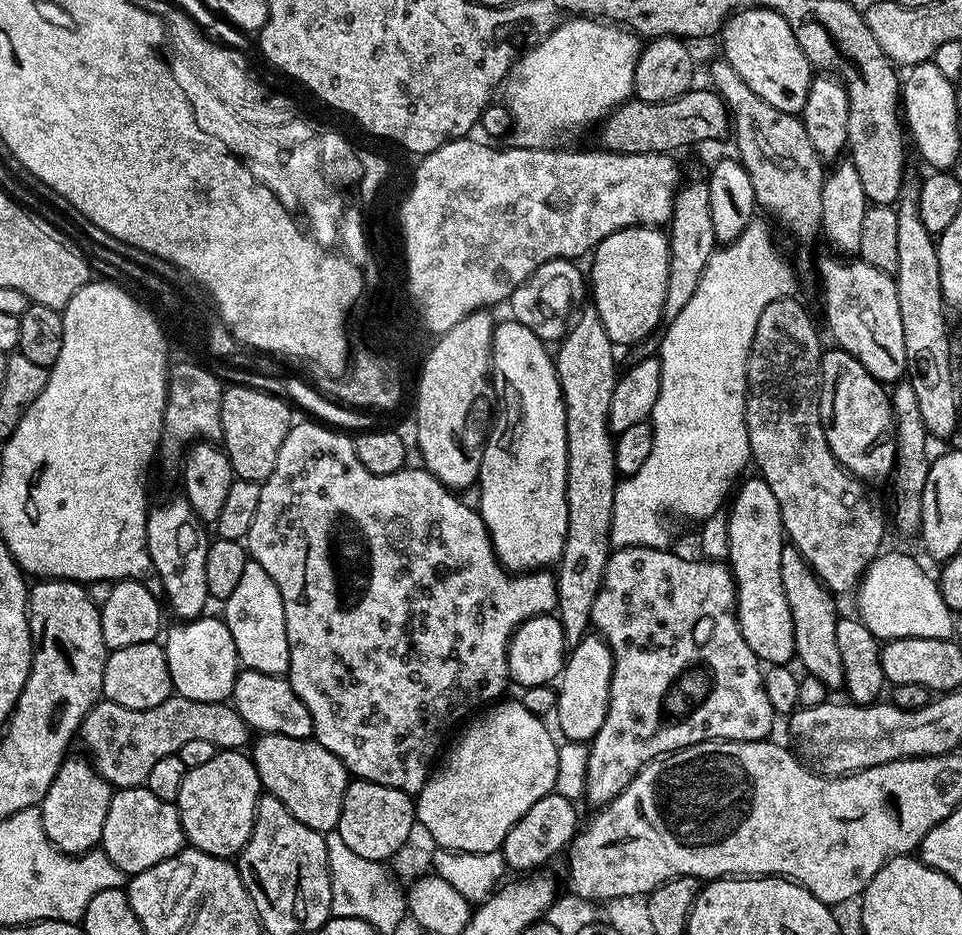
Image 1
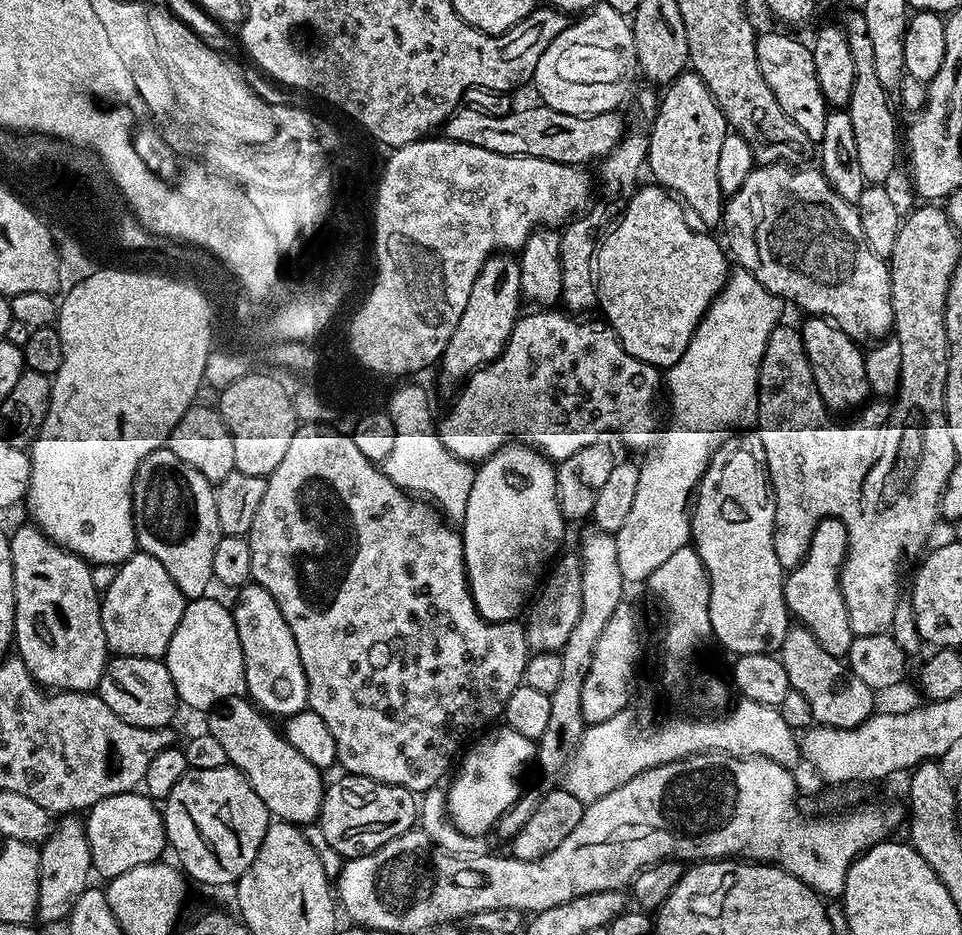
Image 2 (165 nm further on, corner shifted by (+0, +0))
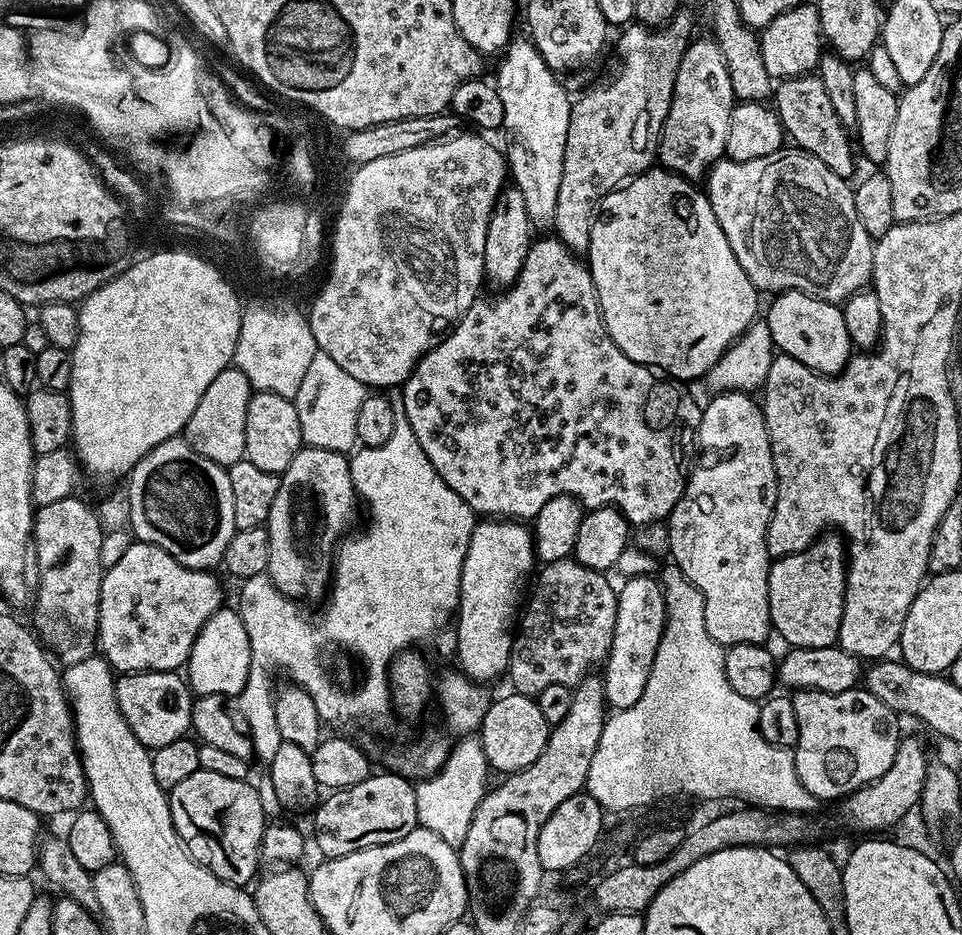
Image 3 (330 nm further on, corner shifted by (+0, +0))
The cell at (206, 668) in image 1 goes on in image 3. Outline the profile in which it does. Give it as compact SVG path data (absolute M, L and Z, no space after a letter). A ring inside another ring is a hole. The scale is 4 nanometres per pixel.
M222 606L198 634L186 665L186 679L195 695L237 697L245 688L252 668L252 647L237 609Z

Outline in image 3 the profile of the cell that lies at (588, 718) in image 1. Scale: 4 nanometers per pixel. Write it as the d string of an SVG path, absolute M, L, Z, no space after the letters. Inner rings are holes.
M655 575L632 576L624 585L619 585L616 601L618 614L614 622L614 638L608 658L602 665L604 703L612 710L634 706L634 702L642 698L642 690L646 690L658 654L658 642L664 633L664 589Z

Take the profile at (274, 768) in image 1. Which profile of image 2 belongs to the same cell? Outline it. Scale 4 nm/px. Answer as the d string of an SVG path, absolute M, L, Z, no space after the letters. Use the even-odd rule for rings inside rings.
M243 695L228 697L214 705L206 718L206 731L226 749L228 764L238 769L248 779L250 786L254 786L254 794L262 798L269 817L297 826L315 825L321 819L320 807L324 801L326 787L325 773L318 766L314 766L314 762L302 758L302 754L298 754L298 750L290 746L288 739L271 724L273 721L257 708L251 699Z

